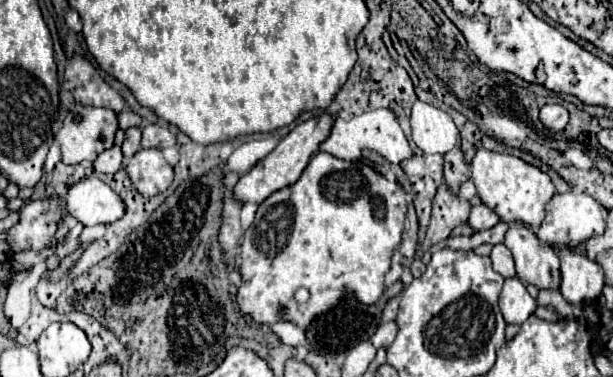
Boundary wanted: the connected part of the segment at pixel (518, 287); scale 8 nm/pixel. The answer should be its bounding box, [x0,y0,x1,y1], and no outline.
[500,278,536,324]

